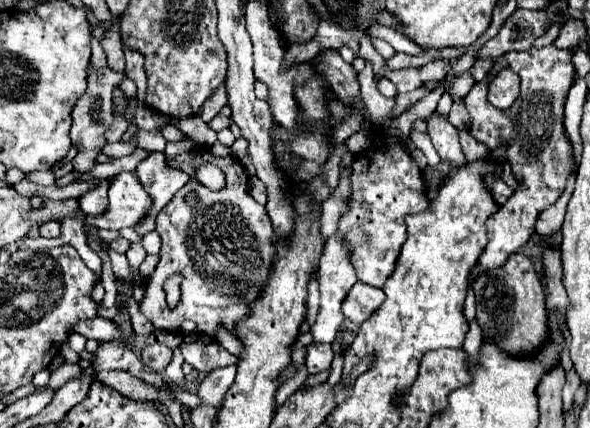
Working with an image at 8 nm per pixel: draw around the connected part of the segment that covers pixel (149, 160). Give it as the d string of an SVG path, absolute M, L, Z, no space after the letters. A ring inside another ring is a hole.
M153 152L145 160L141 160L137 164L135 174L137 174L139 182L145 186L145 190L149 192L149 196L153 196L153 200L155 200L153 214L149 214L149 218L145 218L145 222L141 222L141 226L135 226L139 236L143 236L145 232L151 232L155 228L155 218L157 218L159 210L173 198L173 194L181 186L185 186L189 176L183 170L169 166L163 152Z

